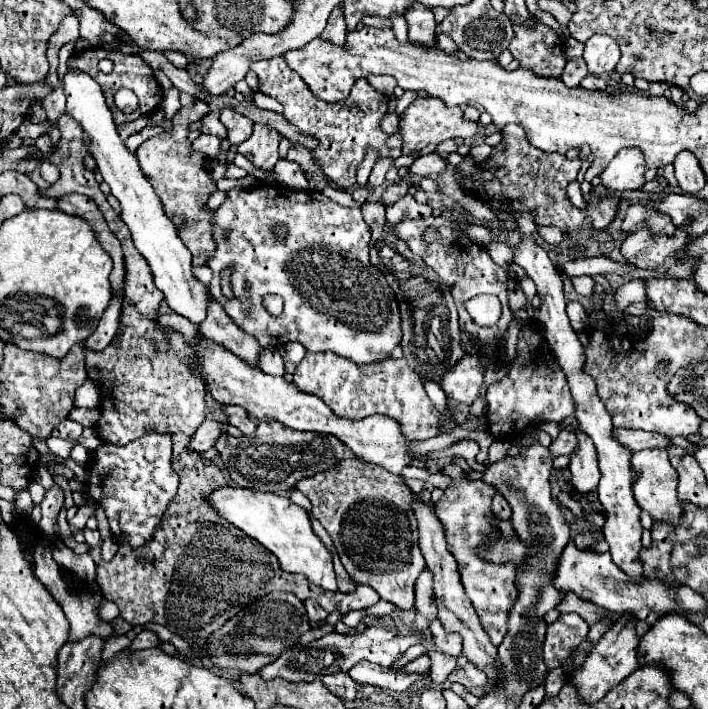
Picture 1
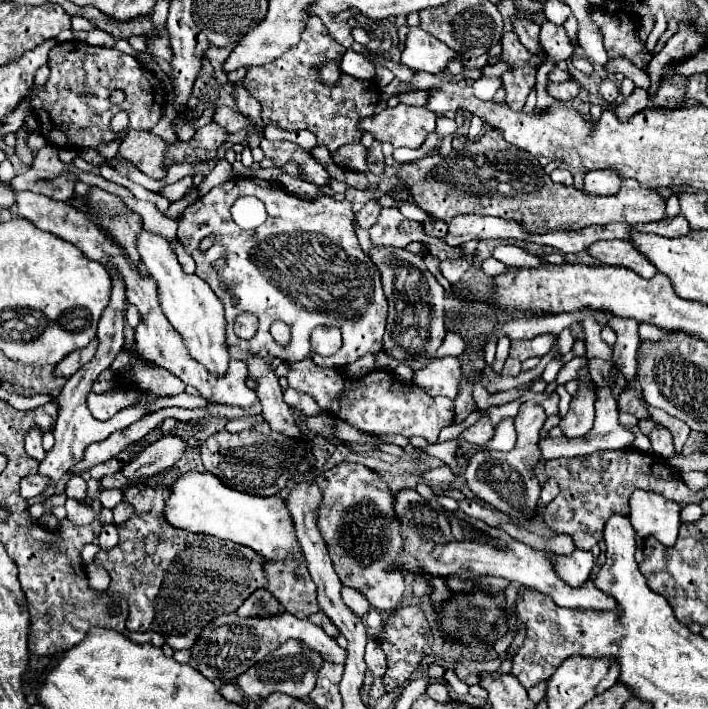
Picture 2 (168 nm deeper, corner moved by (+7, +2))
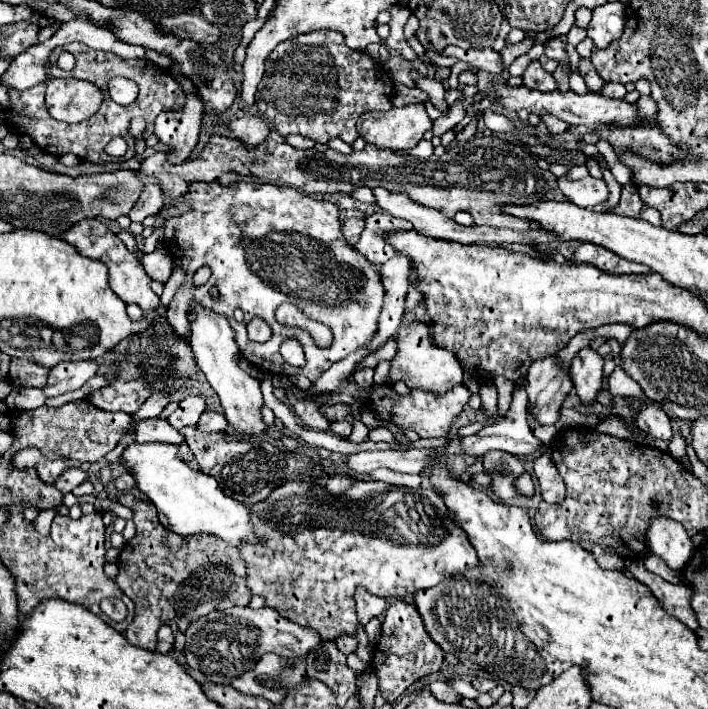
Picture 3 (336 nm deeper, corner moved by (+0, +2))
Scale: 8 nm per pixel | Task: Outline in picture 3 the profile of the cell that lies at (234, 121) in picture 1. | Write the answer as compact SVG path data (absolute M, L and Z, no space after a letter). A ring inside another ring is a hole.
M259 116L237 118L229 124L229 130L235 134L235 138L239 138L239 140L251 144L251 146L257 146L257 144L265 142L269 132L271 132L269 124Z

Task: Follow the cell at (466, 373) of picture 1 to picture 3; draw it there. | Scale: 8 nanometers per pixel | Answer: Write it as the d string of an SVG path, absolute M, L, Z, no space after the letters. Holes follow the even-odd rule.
M423 322L401 324L395 340L397 340L397 354L391 360L391 370L387 376L389 384L395 384L397 380L401 380L409 388L425 388L435 392L451 390L453 386L463 384L463 368L459 366L455 354L431 344L431 334L427 324Z

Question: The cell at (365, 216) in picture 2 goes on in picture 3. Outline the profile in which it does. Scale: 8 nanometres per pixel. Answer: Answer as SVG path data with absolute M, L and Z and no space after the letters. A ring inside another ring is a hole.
M349 218L349 220L345 220L343 226L341 226L343 240L345 240L349 246L355 246L355 242L359 240L363 228L365 228L365 220L359 220L359 218Z

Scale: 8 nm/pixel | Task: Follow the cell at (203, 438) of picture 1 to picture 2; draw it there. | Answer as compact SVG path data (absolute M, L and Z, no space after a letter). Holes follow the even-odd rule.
M166 434L154 444L150 444L140 458L132 460L124 466L122 474L130 480L136 480L140 476L154 476L162 472L164 468L174 466L188 450L188 440L176 434Z

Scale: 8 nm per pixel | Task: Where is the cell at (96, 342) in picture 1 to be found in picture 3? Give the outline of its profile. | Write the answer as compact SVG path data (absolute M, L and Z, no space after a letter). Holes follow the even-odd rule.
M81 360L81 362L61 362L51 368L49 380L43 388L43 394L47 398L65 394L69 390L81 388L89 378L97 374L97 364L93 360Z

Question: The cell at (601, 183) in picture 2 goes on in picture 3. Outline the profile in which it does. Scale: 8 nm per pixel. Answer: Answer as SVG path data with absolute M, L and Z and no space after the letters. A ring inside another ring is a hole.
M561 176L557 178L557 186L565 194L567 200L571 200L573 204L581 208L591 208L595 204L601 204L609 196L607 184L591 176L581 178L581 180L569 180L567 176Z

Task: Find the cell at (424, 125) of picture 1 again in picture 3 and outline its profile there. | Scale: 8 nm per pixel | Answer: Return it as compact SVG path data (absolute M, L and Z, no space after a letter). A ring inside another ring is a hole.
M409 104L387 112L365 112L359 116L357 132L381 150L411 150L431 130L431 124L423 104Z

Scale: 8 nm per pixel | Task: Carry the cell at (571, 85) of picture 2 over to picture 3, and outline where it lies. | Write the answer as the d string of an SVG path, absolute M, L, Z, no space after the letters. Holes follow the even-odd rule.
M531 60L529 66L523 72L523 86L533 88L533 90L541 90L541 92L551 92L557 90L557 82L553 80L553 76L549 72L545 72L539 64L539 60Z

